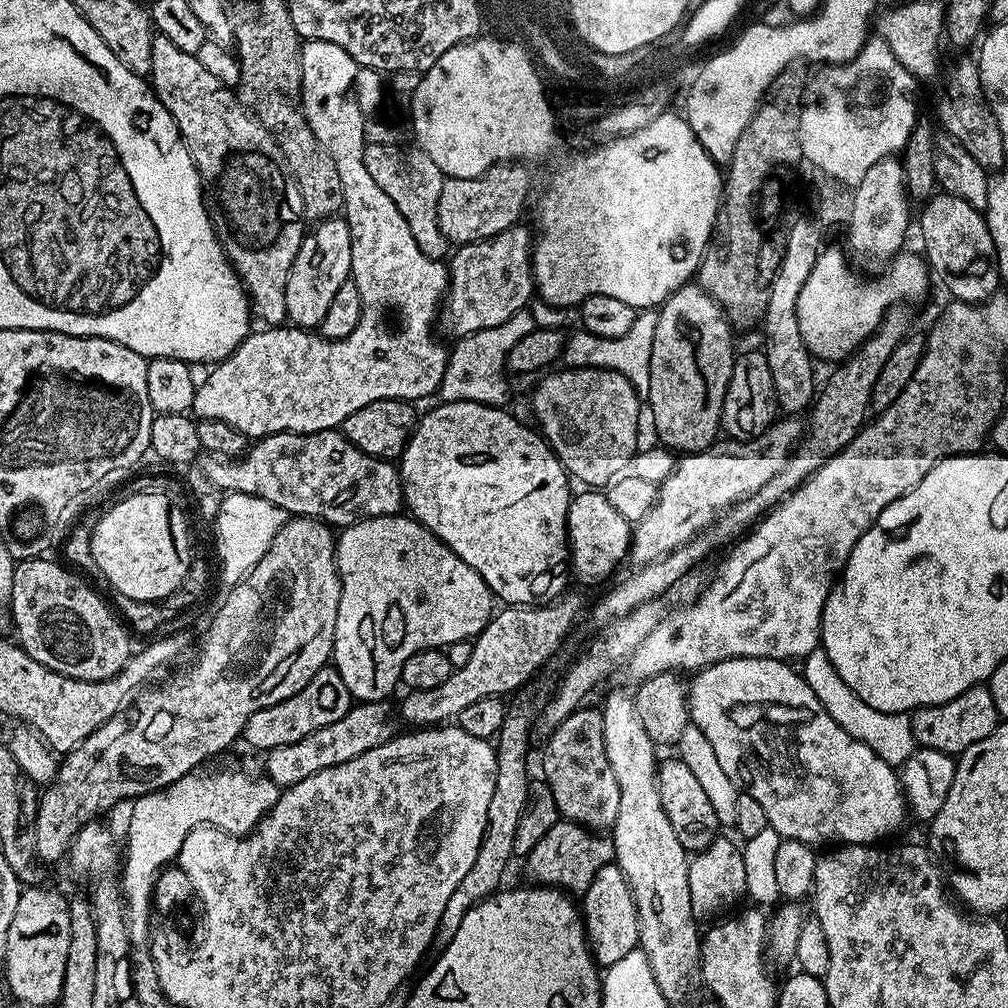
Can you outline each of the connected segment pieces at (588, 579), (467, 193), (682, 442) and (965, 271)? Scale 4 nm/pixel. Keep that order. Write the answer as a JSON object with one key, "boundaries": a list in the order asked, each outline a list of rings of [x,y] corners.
{"boundaries":[[[[580,490],[568,501],[568,550],[570,568],[584,584],[600,584],[623,560],[627,561],[632,547],[633,525],[614,506],[610,506],[607,495],[600,490]]],[[[505,162],[492,165],[492,171],[474,178],[461,176],[447,177],[442,186],[442,194],[438,194],[438,226],[449,245],[473,244],[479,240],[488,240],[494,234],[502,234],[502,230],[513,228],[521,223],[520,215],[528,204],[528,195],[532,192],[532,176],[528,173],[529,165],[524,162]]],[[[689,282],[658,308],[654,346],[650,350],[650,386],[646,408],[652,411],[656,440],[680,454],[702,452],[717,443],[724,399],[732,377],[732,335],[724,309],[704,289]]],[[[937,191],[927,197],[924,209],[920,212],[920,236],[922,238],[922,249],[925,261],[929,266],[929,271],[940,280],[941,284],[951,293],[955,300],[966,301],[968,303],[980,303],[988,300],[996,294],[999,289],[1000,269],[996,264],[997,254],[994,246],[993,236],[990,234],[988,222],[983,211],[976,209],[962,198],[955,197],[954,194]]]]}

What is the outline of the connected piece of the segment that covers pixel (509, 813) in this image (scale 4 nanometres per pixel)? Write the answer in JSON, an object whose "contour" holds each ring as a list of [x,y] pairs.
{"contour":[[[520,704],[517,708],[509,707],[500,735],[495,737],[496,781],[494,798],[490,798],[490,810],[486,810],[486,830],[482,834],[482,842],[478,846],[478,858],[474,858],[474,866],[470,866],[466,878],[458,882],[458,890],[450,894],[450,902],[446,902],[446,910],[442,910],[440,926],[434,937],[437,945],[448,944],[468,911],[478,902],[485,900],[487,896],[491,896],[505,883],[503,880],[508,872],[508,863],[514,860],[514,834],[518,830],[518,818],[522,818],[528,805],[530,791],[528,739],[532,736],[532,724],[534,728],[534,712],[532,716],[530,705]]]}

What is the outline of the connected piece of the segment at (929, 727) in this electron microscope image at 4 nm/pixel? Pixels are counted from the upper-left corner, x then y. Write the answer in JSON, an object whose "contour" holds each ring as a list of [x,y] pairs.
{"contour":[[[977,686],[958,694],[945,704],[930,704],[911,713],[912,733],[917,745],[933,748],[939,752],[959,754],[965,752],[974,742],[982,742],[1001,723],[1000,711],[994,706],[994,698],[987,686]]]}

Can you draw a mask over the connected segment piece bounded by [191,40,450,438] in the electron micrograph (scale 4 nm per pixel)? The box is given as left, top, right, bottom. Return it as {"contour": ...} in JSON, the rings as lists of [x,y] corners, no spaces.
{"contour":[[[321,40],[303,41],[300,65],[300,91],[308,125],[314,130],[318,142],[324,144],[330,158],[334,158],[338,179],[342,182],[342,219],[348,223],[352,239],[350,278],[358,286],[358,294],[362,294],[362,318],[358,318],[354,334],[345,340],[326,340],[319,334],[295,326],[268,326],[263,329],[265,332],[253,331],[225,360],[209,371],[213,372],[205,380],[199,381],[191,411],[200,420],[226,422],[226,426],[234,426],[249,438],[275,432],[330,432],[339,429],[354,410],[362,410],[362,406],[370,406],[370,402],[417,402],[427,396],[435,397],[448,365],[449,349],[443,348],[432,333],[432,323],[438,320],[450,287],[448,270],[444,260],[431,260],[418,250],[418,242],[414,242],[406,218],[398,214],[398,206],[390,202],[382,186],[374,182],[370,170],[366,170],[364,150],[368,133],[366,112],[356,97],[358,66],[342,46]]]}

